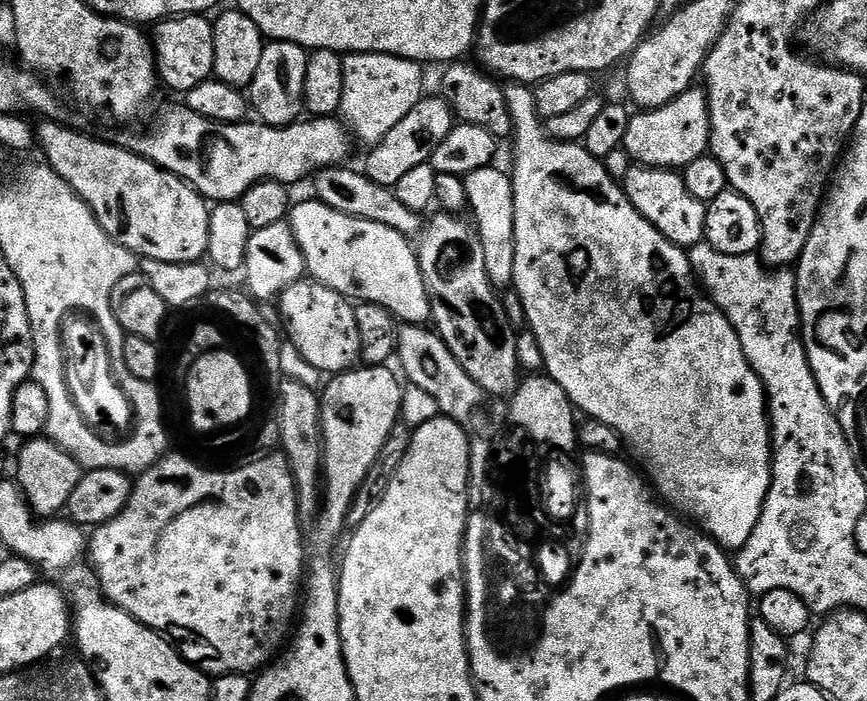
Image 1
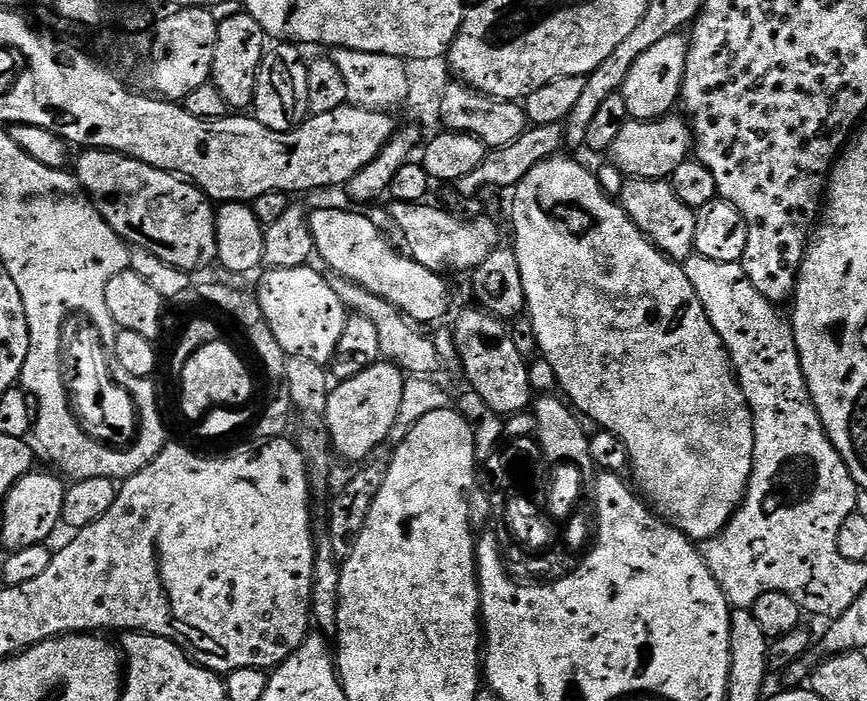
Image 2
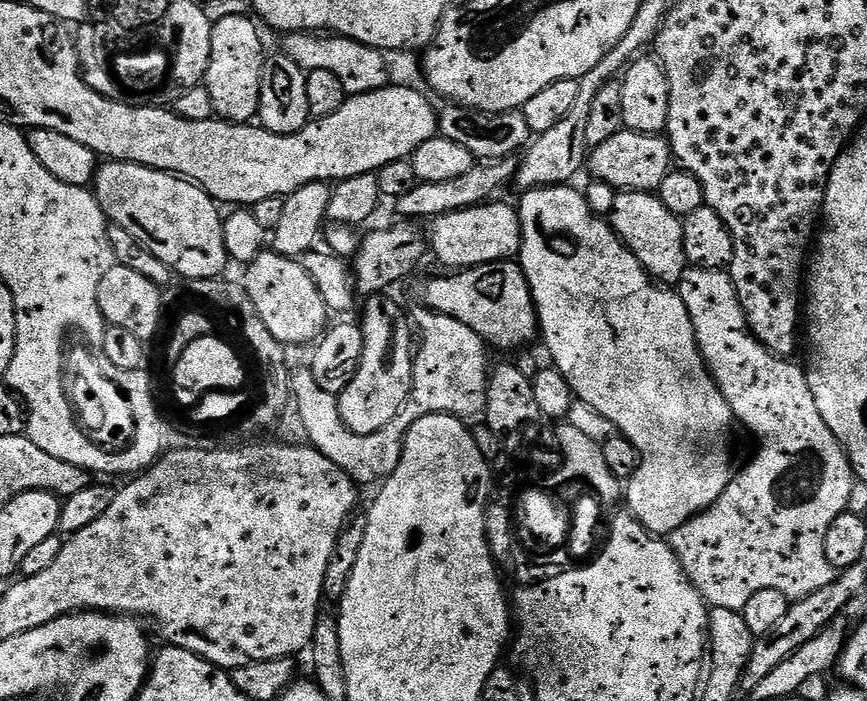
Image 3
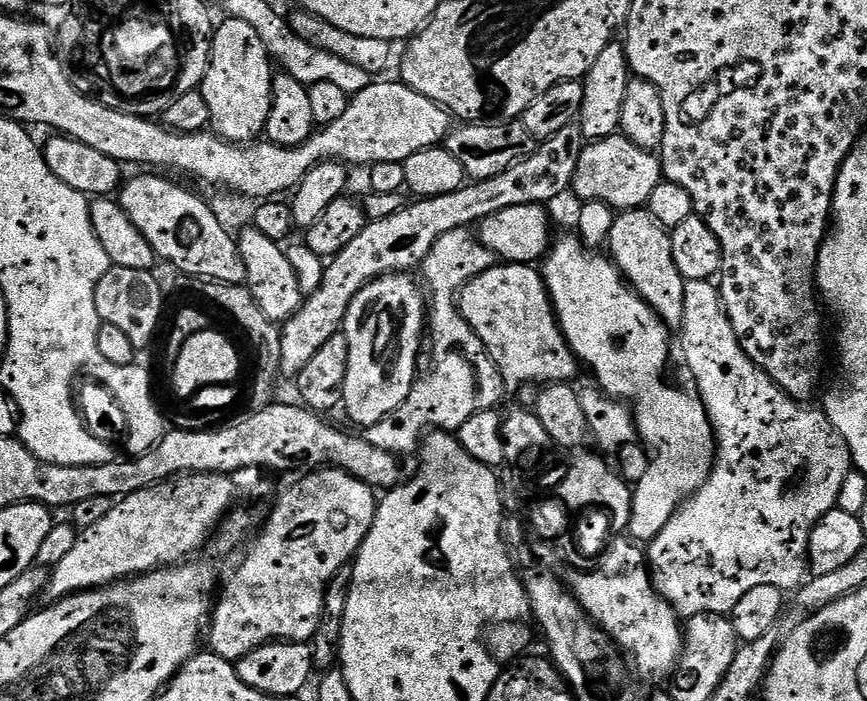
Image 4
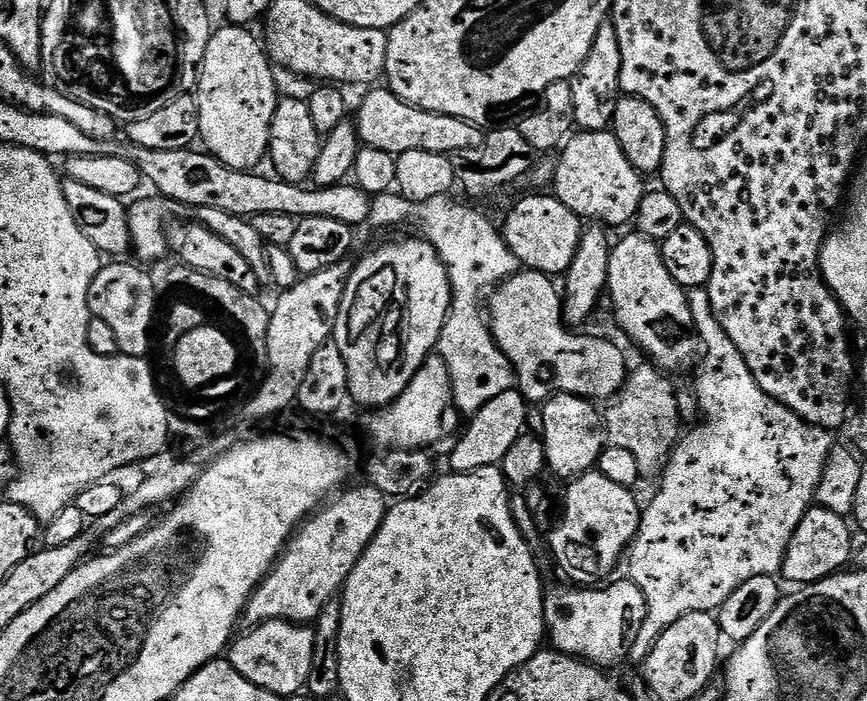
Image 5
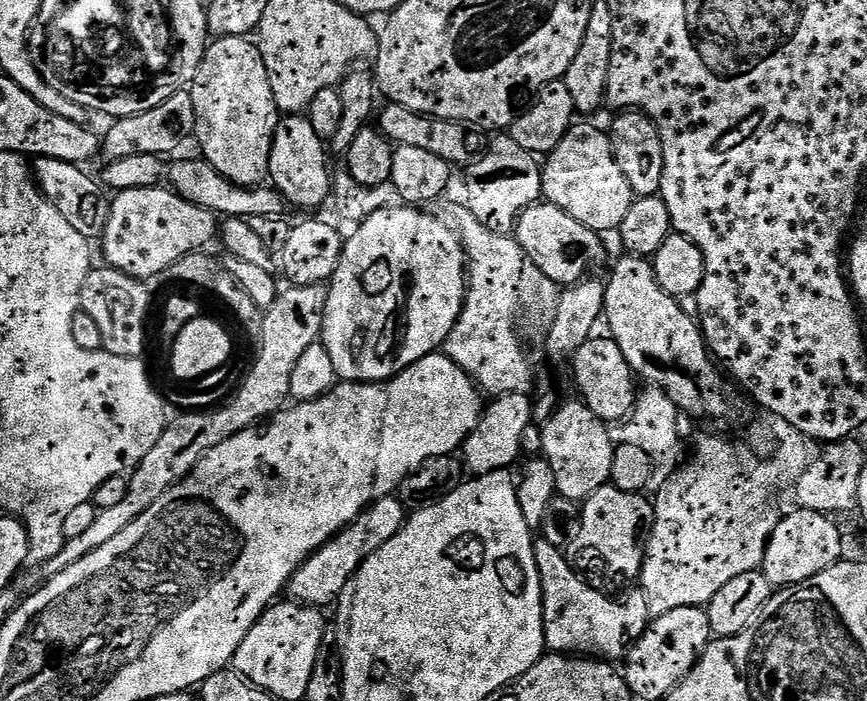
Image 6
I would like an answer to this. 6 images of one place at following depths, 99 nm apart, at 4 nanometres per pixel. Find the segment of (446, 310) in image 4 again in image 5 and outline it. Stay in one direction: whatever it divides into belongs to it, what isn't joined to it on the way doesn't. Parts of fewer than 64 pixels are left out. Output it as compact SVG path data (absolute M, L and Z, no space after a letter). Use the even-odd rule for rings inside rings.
M393 190L391 192L384 192L380 196L372 197L372 209L368 215L368 224L371 225L371 227L374 226L376 228L388 228L392 223L395 222L395 220L408 219L410 223L417 224L417 226L420 227L422 231L424 231L421 232L423 239L427 240L429 244L434 246L434 250L440 255L440 260L446 266L448 277L450 278L450 286L452 287L452 305L448 311L446 322L442 326L442 334L440 335L440 343L438 345L438 355L441 356L441 358L443 358L446 362L448 373L452 379L452 403L454 405L455 411L457 413L459 411L465 412L465 417L471 418L476 412L482 410L482 408L486 406L486 404L490 402L492 398L497 398L498 394L504 394L506 391L512 390L516 384L516 374L512 370L512 363L508 361L506 354L502 354L502 350L496 344L496 339L492 337L492 329L490 327L489 321L486 319L486 312L482 307L482 300L480 304L480 295L482 295L484 291L487 293L489 290L495 289L497 286L503 284L509 276L515 276L517 272L521 271L522 265L519 258L514 255L514 253L510 250L510 246L504 241L503 231L501 231L497 225L495 228L495 226L492 225L491 222L488 221L478 209L471 208L471 206L468 204L459 204L458 201L452 199L453 197L451 195L446 195L439 196L438 198L430 198L430 202L418 202L417 204L411 204L406 197L400 195L399 191Z

